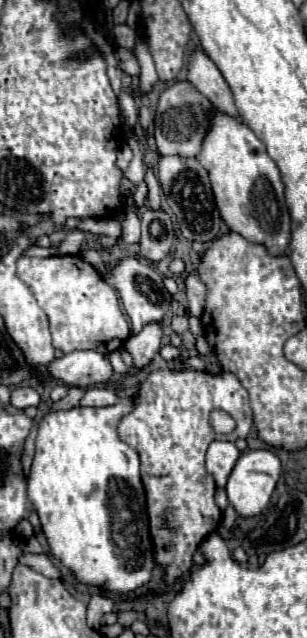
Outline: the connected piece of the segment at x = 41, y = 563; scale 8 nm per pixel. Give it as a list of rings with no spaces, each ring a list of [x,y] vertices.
[[[21,553],[19,555],[19,563],[29,565],[31,569],[35,569],[41,575],[47,575],[47,577],[59,577],[61,575],[59,569],[51,563],[51,559],[45,553],[39,553],[39,555],[35,555],[35,553]]]

